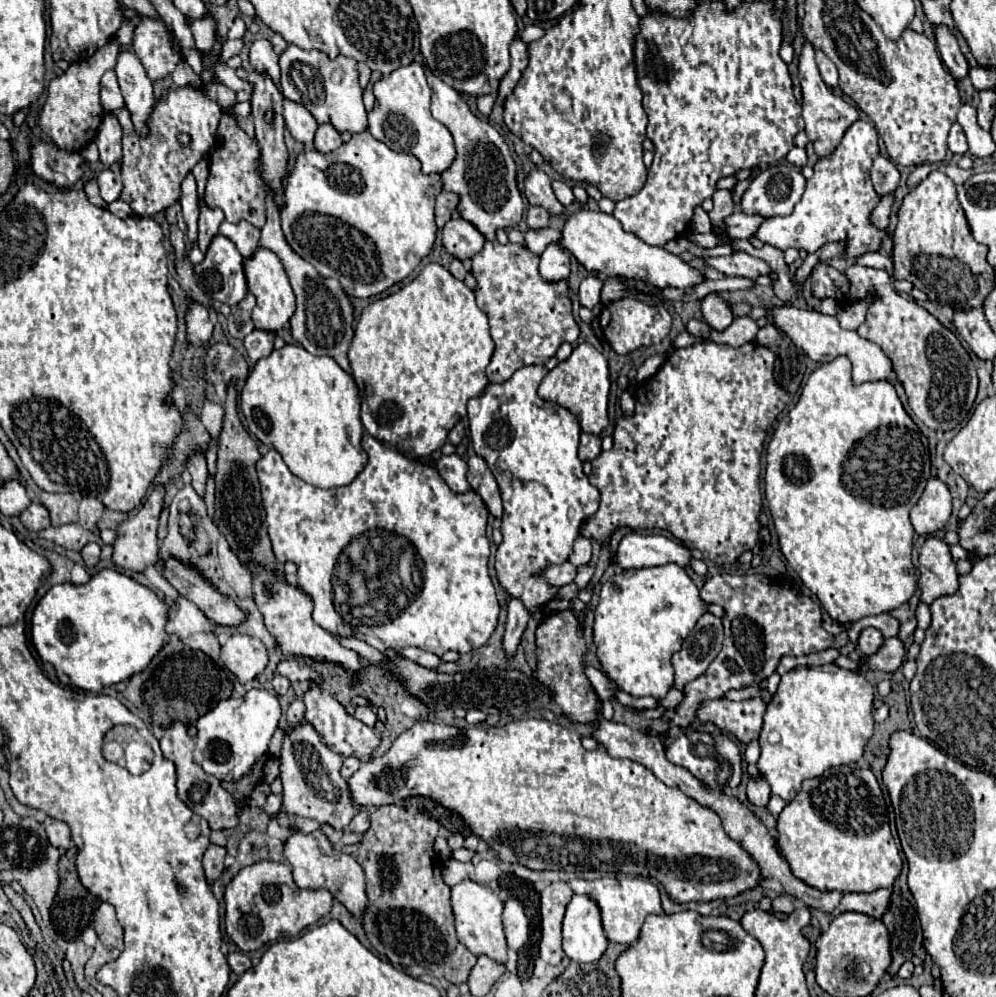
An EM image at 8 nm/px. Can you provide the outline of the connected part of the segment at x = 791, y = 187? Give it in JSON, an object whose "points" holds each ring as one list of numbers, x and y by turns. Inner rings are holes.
{"points":[[777,163,761,171,741,199,743,213,757,213,775,217,791,213,793,205,801,201,805,191,805,177,801,167,791,163]]}

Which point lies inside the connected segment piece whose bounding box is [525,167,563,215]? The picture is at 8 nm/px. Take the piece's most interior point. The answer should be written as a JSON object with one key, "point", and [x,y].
{"point":[538,191]}

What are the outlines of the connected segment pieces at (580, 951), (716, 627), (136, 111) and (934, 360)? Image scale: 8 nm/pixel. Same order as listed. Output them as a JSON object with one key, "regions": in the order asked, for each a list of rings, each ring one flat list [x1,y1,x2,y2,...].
{"regions":[[[573,895,563,919,563,951,579,963,599,961,609,939,601,923,601,909,589,895]],[[705,613,695,629,683,641,681,651,671,657,671,665,675,669,675,683,673,687,683,691,683,687,703,675,709,663,721,651,723,641,723,627,721,619]],[[127,49,119,53,115,73,119,77,119,87,125,97,125,107,131,111,135,129,141,135,145,135,145,129,147,129,145,121,155,105,151,79,147,77,147,71,137,59,137,55]],[[853,265,847,269,847,277,851,281,853,299,863,301,871,293,879,295,879,301,869,305,867,319,857,333,877,343,893,361,897,377,909,397,911,411,933,431,955,429,971,411,977,395,977,373,965,347,959,343,955,333,945,329,931,313,915,301,901,297,893,289,889,273]]]}

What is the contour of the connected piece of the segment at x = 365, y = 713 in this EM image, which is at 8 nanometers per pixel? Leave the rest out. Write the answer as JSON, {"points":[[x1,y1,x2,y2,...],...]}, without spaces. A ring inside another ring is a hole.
{"points":[[357,707,353,713,359,721,363,721,367,727,375,727,377,723,377,715,371,711,371,707]]}

